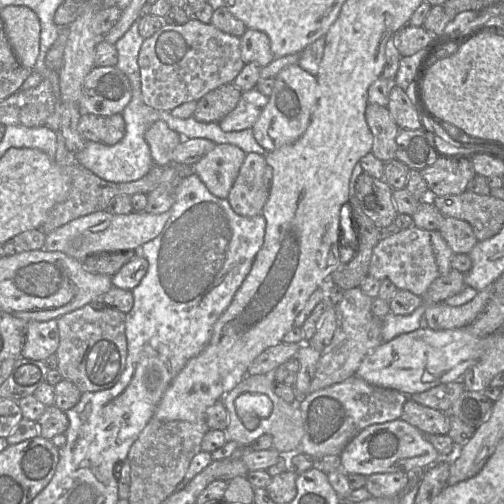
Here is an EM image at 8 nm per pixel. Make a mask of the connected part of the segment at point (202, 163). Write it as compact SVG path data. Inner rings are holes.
M216 144L192 167L214 196L227 199L245 156L236 145Z

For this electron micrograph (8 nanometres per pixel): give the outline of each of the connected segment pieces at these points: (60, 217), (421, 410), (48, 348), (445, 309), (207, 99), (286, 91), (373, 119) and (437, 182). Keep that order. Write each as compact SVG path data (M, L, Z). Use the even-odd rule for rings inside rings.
M58 133L57 148L53 159L69 176L70 188L66 198L50 210L45 222L39 228L45 235L76 218L106 210L112 199L120 194L132 196L136 193L144 193L147 195L160 184L160 175L164 171L163 167L154 165L147 175L138 180L123 183L106 181L79 162L75 154L67 149L60 133Z
M408 399L402 408L400 419L415 426L421 433L448 434L449 416L440 410Z
M56 319L29 321L21 356L45 361L48 356L56 353L59 342L60 336Z
M486 288L461 306L449 306L443 302L432 303L426 308L424 318L431 330L463 328L477 317L492 297L492 289Z
M233 83L221 85L197 101L193 117L200 122L219 123L236 108L241 94Z
M298 64L286 66L274 79L275 85L269 101L251 128L256 141L267 152L294 143L304 134L318 98L316 77Z
M368 103L365 118L373 135L371 153L382 162L396 159L396 136L399 127L388 109L378 104Z
M437 158L430 166L420 171L423 179L426 181L429 191L435 196L446 196L461 194L467 190L469 181L476 174L470 159L468 158Z

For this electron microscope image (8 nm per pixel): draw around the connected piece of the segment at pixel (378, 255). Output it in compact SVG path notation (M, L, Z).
M411 226L379 240L373 248L368 275L380 281L389 279L398 289L422 297L435 279L452 269L453 255L454 252L439 231Z

